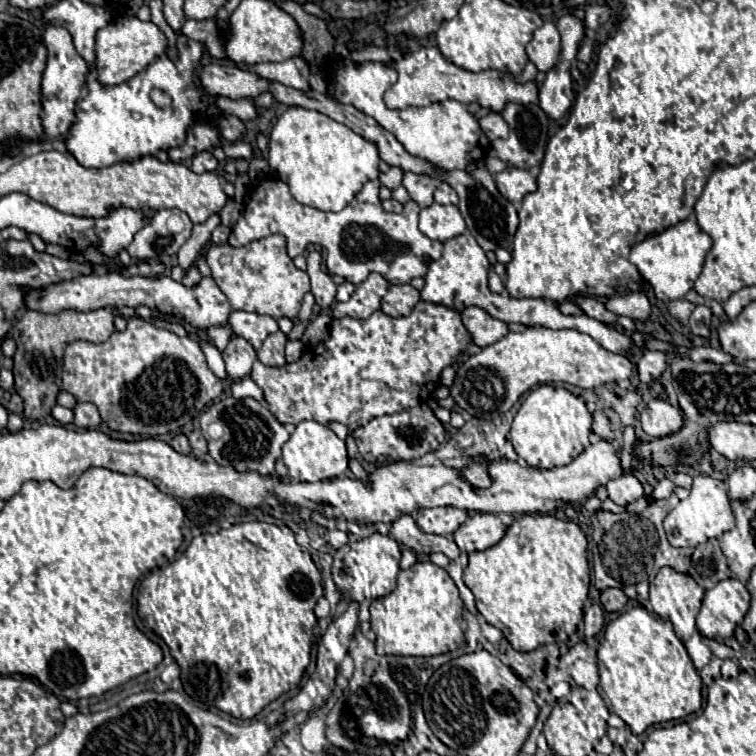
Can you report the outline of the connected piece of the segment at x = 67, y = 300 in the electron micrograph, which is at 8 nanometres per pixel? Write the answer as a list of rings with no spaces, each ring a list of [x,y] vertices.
[[[115,272],[109,276],[81,276],[81,280],[73,280],[73,284],[55,284],[53,288],[49,288],[49,292],[45,292],[45,296],[41,296],[41,300],[33,300],[33,296],[29,296],[29,308],[33,310],[41,310],[41,312],[59,312],[59,310],[99,310],[105,306],[113,306],[113,308],[123,308],[123,306],[147,306],[147,308],[155,308],[165,316],[173,316],[185,324],[191,324],[193,328],[205,330],[207,326],[213,324],[225,324],[225,320],[231,314],[231,304],[225,298],[225,294],[219,290],[219,286],[215,284],[213,278],[203,278],[197,286],[187,288],[181,282],[175,282],[169,276],[157,276],[153,280],[145,278],[145,276],[131,276],[131,278],[123,278],[117,276]]]

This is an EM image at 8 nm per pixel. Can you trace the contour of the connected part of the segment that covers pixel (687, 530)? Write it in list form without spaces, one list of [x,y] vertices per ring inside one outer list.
[[[695,476],[691,494],[685,500],[681,500],[665,518],[665,532],[673,546],[697,546],[733,528],[735,518],[727,496],[727,486],[723,480],[715,480],[711,476]]]

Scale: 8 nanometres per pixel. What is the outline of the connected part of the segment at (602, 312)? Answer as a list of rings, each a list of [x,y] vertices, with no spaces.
[[[583,296],[583,298],[577,298],[577,304],[579,304],[579,308],[581,308],[587,316],[591,316],[591,318],[603,322],[603,324],[617,324],[617,314],[611,312],[611,310],[607,310],[603,302],[597,302],[595,298]]]

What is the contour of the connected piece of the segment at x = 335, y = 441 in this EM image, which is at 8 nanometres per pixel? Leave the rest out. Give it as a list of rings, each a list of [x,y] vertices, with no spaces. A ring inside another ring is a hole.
[[[303,420],[295,426],[295,432],[283,446],[283,462],[293,482],[323,482],[347,474],[347,448],[345,440],[339,440],[329,426],[315,420]]]

